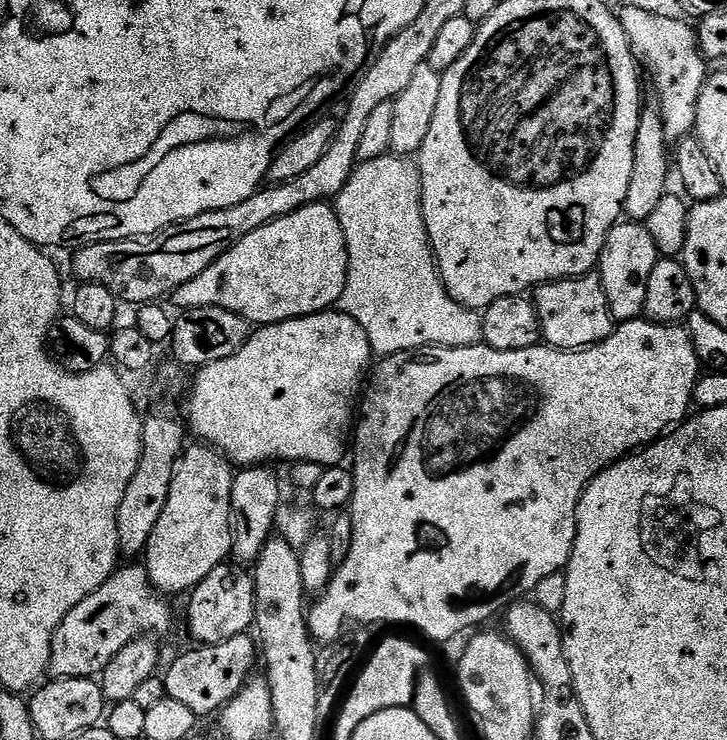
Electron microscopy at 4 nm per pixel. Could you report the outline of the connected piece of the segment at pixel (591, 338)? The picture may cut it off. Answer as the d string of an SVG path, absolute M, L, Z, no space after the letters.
M599 275L575 276L573 280L541 284L535 289L534 303L540 319L540 334L543 343L549 348L561 348L564 352L593 348L614 330L614 321L606 302L606 290Z

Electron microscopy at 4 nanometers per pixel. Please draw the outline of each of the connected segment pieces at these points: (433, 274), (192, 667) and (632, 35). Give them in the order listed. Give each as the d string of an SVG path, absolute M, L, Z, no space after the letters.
M389 154L357 163L346 186L336 195L334 207L348 251L346 290L342 290L338 308L366 330L366 338L377 357L425 348L473 348L483 341L481 313L454 302L440 280L422 214L420 165L415 159Z
M245 634L234 638L226 638L226 642L192 646L189 652L182 653L168 669L166 668L162 672L162 679L166 686L166 696L174 698L174 702L183 702L187 708L194 710L196 717L204 718L204 716L210 715L211 712L212 715L219 713L220 709L224 708L240 693L244 683L257 671L258 644L251 635Z
M648 8L619 9L618 15L622 30L626 30L626 38L630 42L632 57L652 79L652 88L656 91L654 103L660 107L666 138L670 142L679 142L696 127L698 98L710 75L709 61L700 53L697 29L693 25L691 28L687 19L659 16Z

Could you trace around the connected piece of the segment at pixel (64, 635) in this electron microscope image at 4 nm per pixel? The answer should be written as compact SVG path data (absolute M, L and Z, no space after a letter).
M132 562L129 564L132 564L129 568L121 567L113 572L110 579L101 588L94 590L94 594L82 598L82 602L78 602L78 606L74 606L74 610L70 610L70 614L66 614L62 626L58 626L58 630L54 634L54 642L50 650L48 672L53 677L61 680L66 678L87 680L99 677L100 673L106 670L106 666L110 666L110 662L118 654L118 650L122 650L122 646L130 646L130 642L147 637L149 634L156 634L152 632L171 630L172 612L168 609L169 601L153 588L148 577L148 569L144 567L143 563Z

